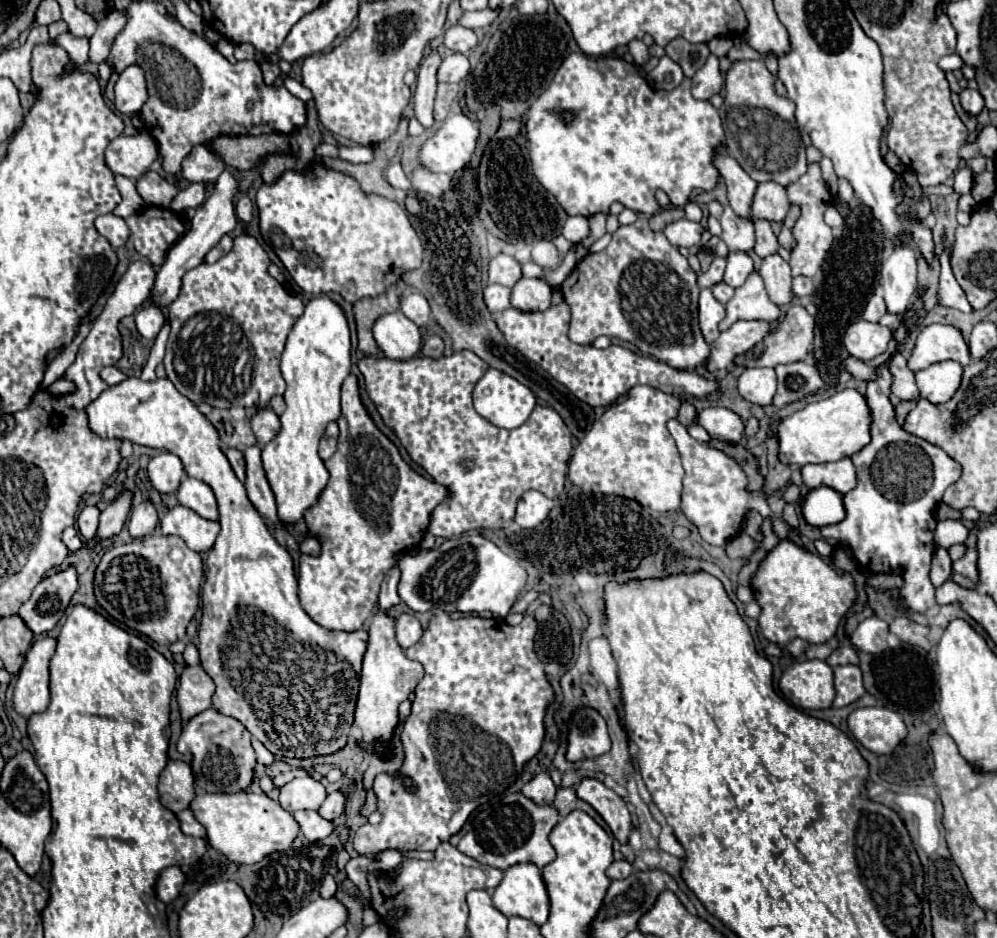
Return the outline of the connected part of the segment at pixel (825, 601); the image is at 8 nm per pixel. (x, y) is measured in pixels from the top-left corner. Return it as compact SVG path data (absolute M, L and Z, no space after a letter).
M781 540L761 562L759 570L753 576L753 594L755 600L761 606L761 616L759 616L759 626L761 632L767 640L787 646L793 638L803 638L811 644L823 644L835 636L835 630L847 610L857 602L857 590L851 574L847 572L837 572L831 564L827 564L821 556L811 554L807 548L791 542L791 540Z

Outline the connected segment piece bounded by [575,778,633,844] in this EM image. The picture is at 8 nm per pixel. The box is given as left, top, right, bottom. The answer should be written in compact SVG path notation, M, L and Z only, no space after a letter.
M583 778L575 792L581 800L591 804L601 814L601 818L611 828L613 836L621 844L625 844L629 838L631 822L633 822L625 802L611 788L607 788L603 782L599 782L597 778Z

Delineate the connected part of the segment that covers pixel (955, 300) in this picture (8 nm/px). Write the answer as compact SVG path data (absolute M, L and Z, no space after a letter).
M943 250L941 254L941 276L939 276L939 290L937 290L937 304L947 308L957 308L961 312L971 312L971 304L965 298L965 292L957 284L951 266L949 266L949 252Z

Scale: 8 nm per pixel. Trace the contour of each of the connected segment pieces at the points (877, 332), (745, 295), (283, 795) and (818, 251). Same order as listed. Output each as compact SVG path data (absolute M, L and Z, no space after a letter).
M859 320L851 324L845 332L845 348L851 356L869 362L875 356L883 354L887 350L887 344L891 340L891 330L881 324L873 324L867 320Z
M753 272L753 276L749 276L749 280L735 290L733 298L725 304L725 308L727 308L727 316L721 320L719 330L727 330L739 320L775 322L781 316L779 306L775 306L769 300L763 280L757 272Z
M295 778L279 792L279 804L287 812L317 810L325 802L327 790L315 778Z
M819 162L809 164L807 172L793 184L787 186L787 196L791 204L799 204L801 206L801 218L795 222L793 226L793 236L797 240L797 246L791 250L791 260L789 266L793 270L793 276L809 276L813 278L817 272L817 262L825 260L827 250L833 244L833 230L823 222L823 212L827 210L829 202L831 202L831 192L821 176L821 166Z

